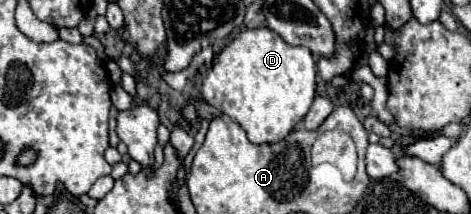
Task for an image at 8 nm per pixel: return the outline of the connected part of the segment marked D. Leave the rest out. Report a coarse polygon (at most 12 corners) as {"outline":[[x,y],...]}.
{"outline":[[267,27],[243,29],[201,97],[249,141],[307,115],[317,63]]}

